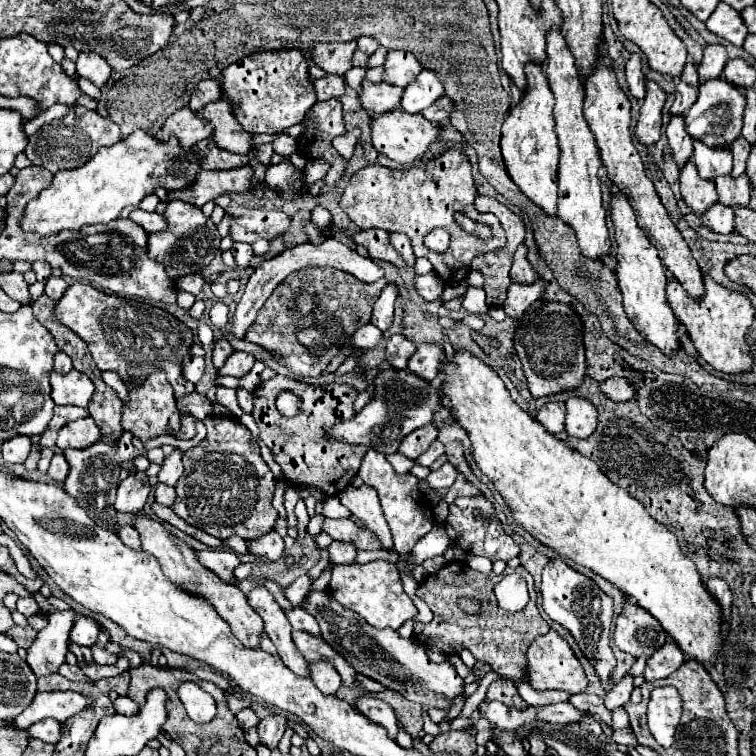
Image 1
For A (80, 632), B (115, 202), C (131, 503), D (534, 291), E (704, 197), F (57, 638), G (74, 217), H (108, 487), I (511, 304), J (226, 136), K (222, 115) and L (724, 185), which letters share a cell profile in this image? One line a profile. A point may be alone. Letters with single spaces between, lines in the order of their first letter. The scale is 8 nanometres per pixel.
A
B G
C
D I
E
F
H
J K
L

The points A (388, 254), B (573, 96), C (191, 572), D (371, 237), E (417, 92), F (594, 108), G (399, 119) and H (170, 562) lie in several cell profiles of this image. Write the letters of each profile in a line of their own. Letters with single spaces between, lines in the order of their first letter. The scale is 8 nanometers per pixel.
A D
B
C H
E
F
G

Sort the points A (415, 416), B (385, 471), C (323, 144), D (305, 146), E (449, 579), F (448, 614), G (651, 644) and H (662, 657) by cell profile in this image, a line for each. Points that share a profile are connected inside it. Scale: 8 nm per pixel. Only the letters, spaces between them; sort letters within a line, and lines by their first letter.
A
B
C D
E F
G
H

